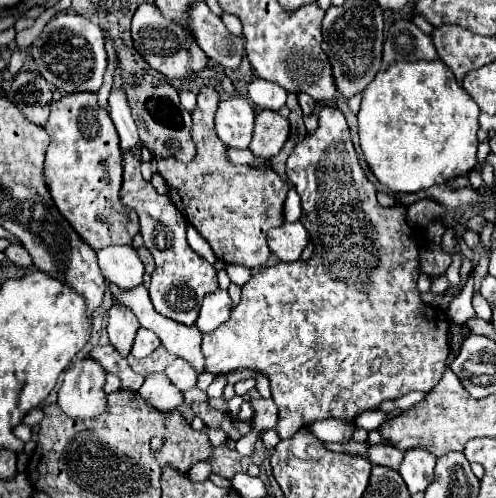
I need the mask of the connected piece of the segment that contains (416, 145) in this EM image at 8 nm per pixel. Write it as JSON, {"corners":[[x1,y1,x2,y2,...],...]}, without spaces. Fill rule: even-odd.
{"corners":[[418,60,418,62,396,62,396,64,390,64,386,70,380,70,378,76,372,80,372,84,366,88,366,92,362,92,362,106,360,106,360,112,358,112,358,136,360,136,360,146,362,146,362,152,374,172,374,176,378,178,380,184,386,186,386,190,390,192,420,192,420,190,426,190,434,184,444,184,456,176,466,176,470,174,474,168,476,168,476,150,478,150,478,138,476,138,476,132,478,132,478,114,480,114,480,108,478,104,470,98,470,94,456,82,452,70,442,62,442,60]]}

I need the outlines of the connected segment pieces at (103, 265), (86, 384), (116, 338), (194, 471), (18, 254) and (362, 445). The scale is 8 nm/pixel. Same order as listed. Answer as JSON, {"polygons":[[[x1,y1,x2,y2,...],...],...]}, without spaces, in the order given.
{"polygons":[[[110,246,98,250,98,264,102,276,124,290,142,284,144,264,132,246]],[[92,358,76,360,64,374,58,406,70,418,94,418,106,410,106,370]],[[114,304,108,310,108,326,106,326,108,338,110,338,110,344,122,356,130,354,130,348,132,348,132,342,134,342,134,336,136,336,138,328,140,328,138,318,128,308,122,308,122,306]],[[198,462,198,464,194,464,194,468,190,468,188,478,190,478,192,482,204,482,204,480,208,480,210,474,212,474,210,464,208,464,208,462]],[[12,244,6,252,6,258,10,262,14,262,16,266,22,266,22,268,32,268,32,260,30,260,30,254,26,252,26,248,22,248,22,244]],[[348,440,348,442,324,442,324,447,334,452,348,452,348,454,368,454,368,444,366,442,356,442,356,440]]]}

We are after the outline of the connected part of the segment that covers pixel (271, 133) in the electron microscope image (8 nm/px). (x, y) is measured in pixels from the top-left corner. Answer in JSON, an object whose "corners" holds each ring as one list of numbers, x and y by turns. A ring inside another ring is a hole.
{"corners":[[258,110,250,152,258,158,270,160,280,152,280,148,288,140,288,134,290,124,286,118,282,118,278,112,272,110]]}

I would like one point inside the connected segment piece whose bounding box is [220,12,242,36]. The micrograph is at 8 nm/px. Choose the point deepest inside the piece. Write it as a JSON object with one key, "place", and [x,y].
{"place":[230,21]}

